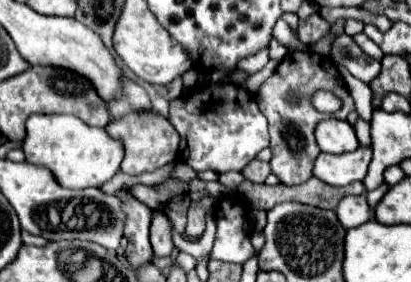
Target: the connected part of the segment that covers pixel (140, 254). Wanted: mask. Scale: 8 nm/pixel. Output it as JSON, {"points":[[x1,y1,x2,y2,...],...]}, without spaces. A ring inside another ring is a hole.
{"points":[[121,188,117,198,121,200,125,212,125,236,129,238,129,246,125,250,127,260,131,266,141,266,143,262,151,262,153,250,149,244,149,222,151,222,151,208,139,202,129,188]]}

